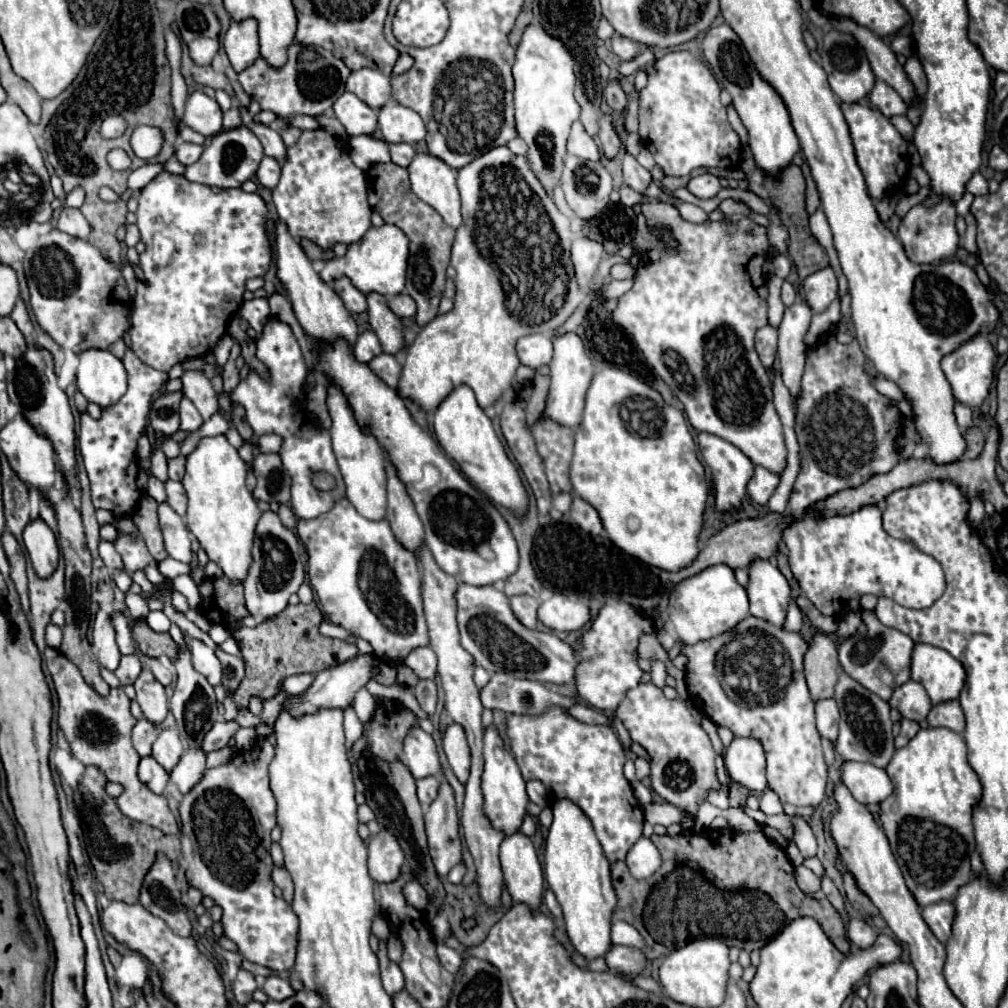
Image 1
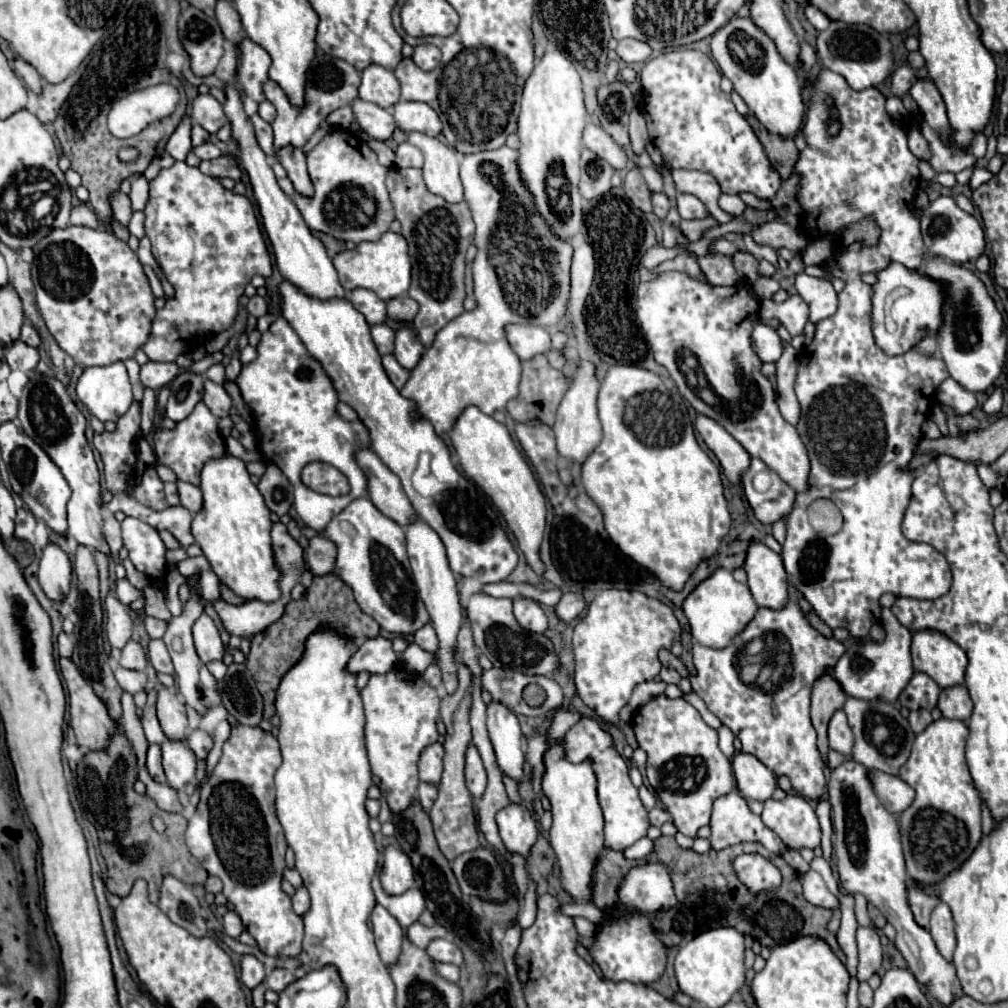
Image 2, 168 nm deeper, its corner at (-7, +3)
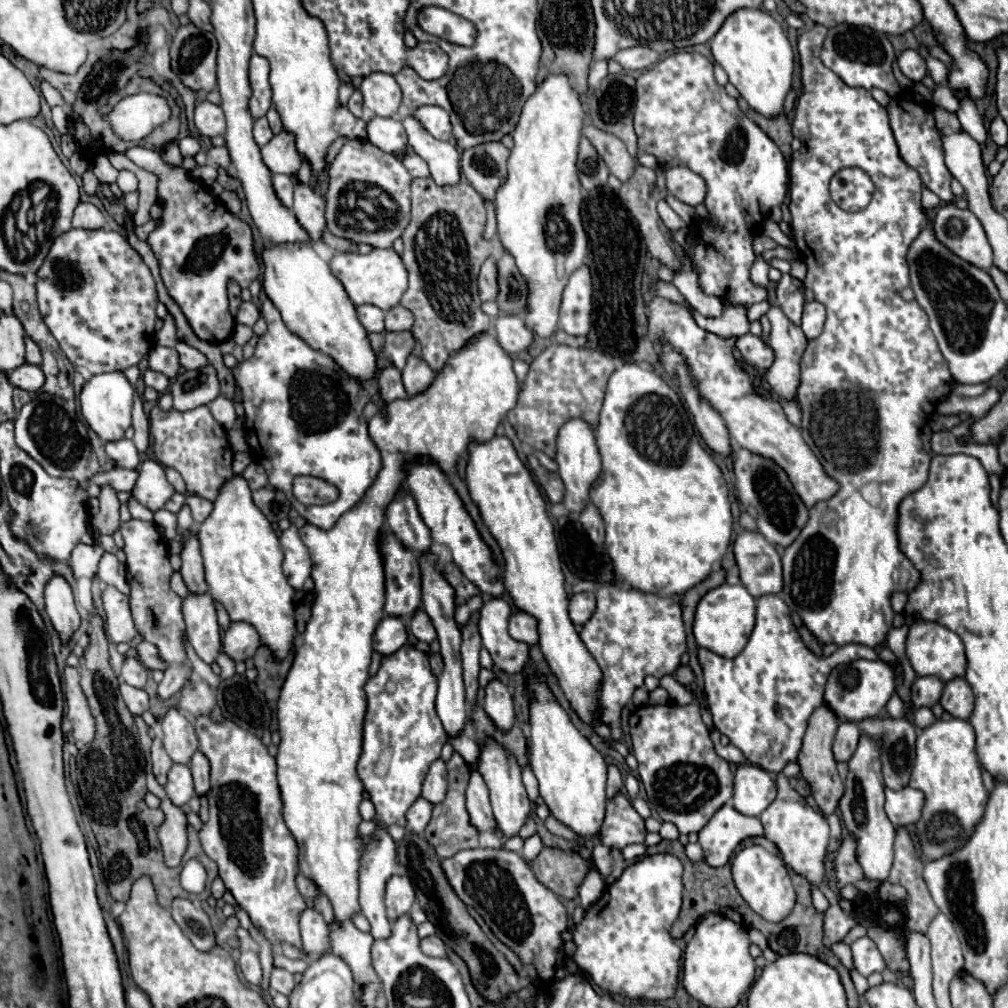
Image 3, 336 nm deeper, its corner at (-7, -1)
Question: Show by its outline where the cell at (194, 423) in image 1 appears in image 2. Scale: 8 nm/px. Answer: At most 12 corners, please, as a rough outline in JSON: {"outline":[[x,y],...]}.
{"outline":[[198,403],[174,429],[154,429],[158,463],[200,485],[226,455],[218,419]]}

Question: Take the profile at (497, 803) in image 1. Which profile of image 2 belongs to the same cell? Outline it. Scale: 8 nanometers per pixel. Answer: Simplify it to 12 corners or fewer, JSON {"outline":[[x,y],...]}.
{"outline":[[502,703],[488,705],[488,733],[502,773],[522,779],[522,731]]}

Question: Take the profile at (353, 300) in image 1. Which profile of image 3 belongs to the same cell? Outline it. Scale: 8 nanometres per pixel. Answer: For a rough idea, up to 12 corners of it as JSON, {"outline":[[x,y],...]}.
{"outline":[[358,305],[360,323],[368,333],[384,331],[384,311]]}

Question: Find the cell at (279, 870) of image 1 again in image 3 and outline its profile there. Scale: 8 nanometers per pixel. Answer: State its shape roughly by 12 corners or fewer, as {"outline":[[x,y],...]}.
{"outline":[[310,907],[300,915],[304,953],[328,951],[328,923]]}

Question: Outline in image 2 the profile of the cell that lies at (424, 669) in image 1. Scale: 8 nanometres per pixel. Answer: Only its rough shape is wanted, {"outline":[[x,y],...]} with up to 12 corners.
{"outline":[[430,623],[414,633],[422,649],[436,653],[438,637]]}

